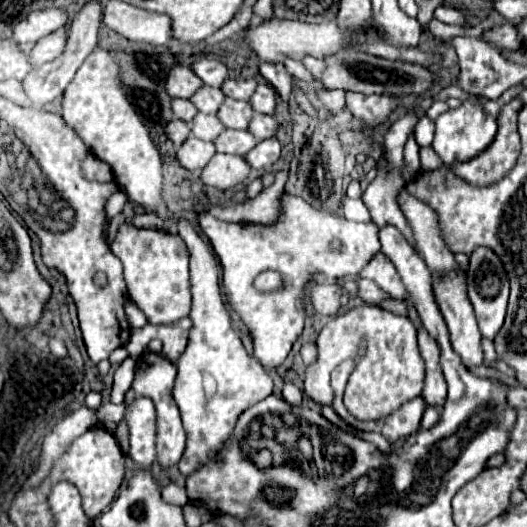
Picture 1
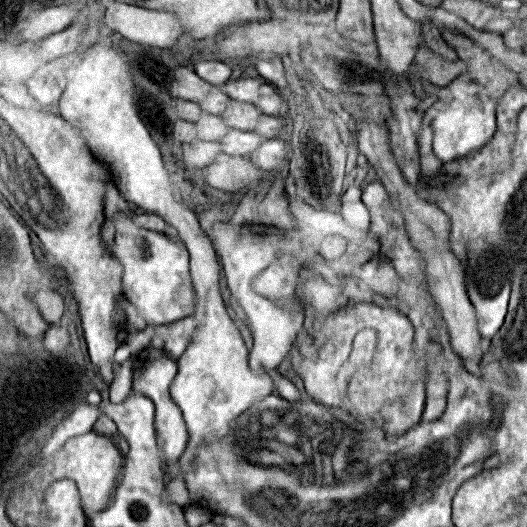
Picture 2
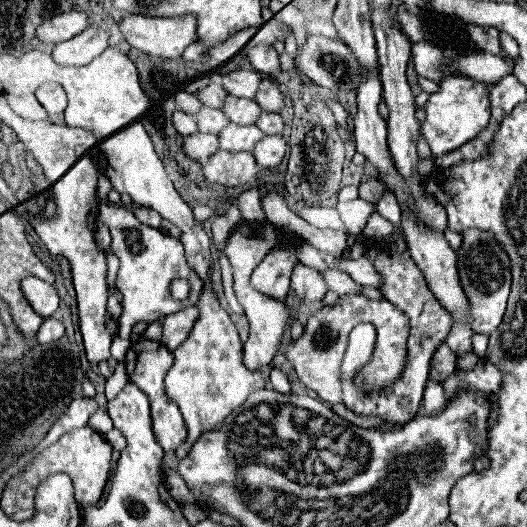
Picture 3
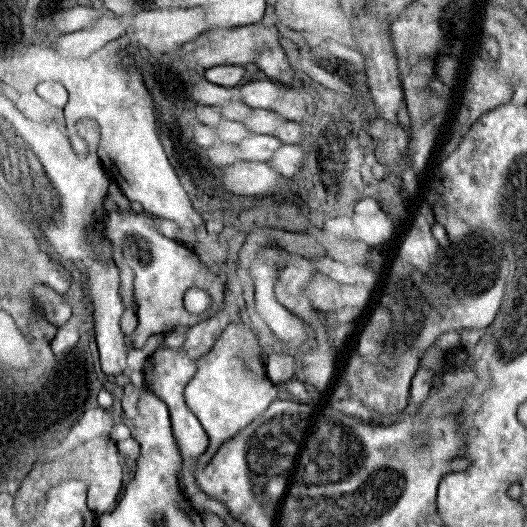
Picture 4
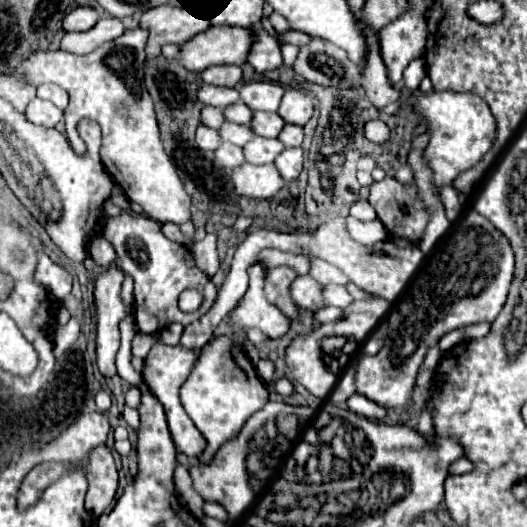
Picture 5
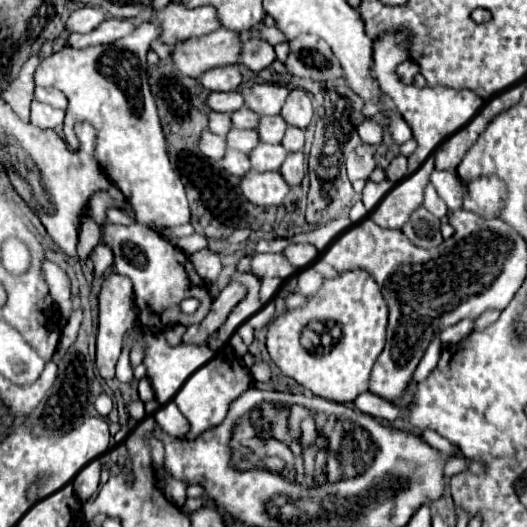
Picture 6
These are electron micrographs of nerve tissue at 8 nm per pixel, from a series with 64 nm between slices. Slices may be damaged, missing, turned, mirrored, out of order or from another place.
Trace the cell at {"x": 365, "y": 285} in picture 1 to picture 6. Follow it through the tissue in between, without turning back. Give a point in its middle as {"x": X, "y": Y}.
{"x": 310, "y": 282}

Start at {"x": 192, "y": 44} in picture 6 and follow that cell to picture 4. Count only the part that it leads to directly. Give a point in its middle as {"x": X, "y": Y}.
{"x": 242, "y": 45}

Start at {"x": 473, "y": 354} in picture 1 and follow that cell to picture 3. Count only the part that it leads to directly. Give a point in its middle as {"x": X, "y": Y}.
{"x": 431, "y": 252}

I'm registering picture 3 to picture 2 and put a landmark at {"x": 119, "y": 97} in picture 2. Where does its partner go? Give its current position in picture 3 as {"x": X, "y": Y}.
{"x": 127, "y": 107}

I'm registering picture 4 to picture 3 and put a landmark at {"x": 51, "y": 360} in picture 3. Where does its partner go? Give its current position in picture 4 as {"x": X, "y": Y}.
{"x": 64, "y": 370}

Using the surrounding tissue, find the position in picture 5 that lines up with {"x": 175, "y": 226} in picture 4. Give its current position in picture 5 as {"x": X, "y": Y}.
{"x": 176, "y": 229}

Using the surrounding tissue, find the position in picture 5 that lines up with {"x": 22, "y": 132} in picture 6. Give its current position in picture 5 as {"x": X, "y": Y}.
{"x": 25, "y": 133}

